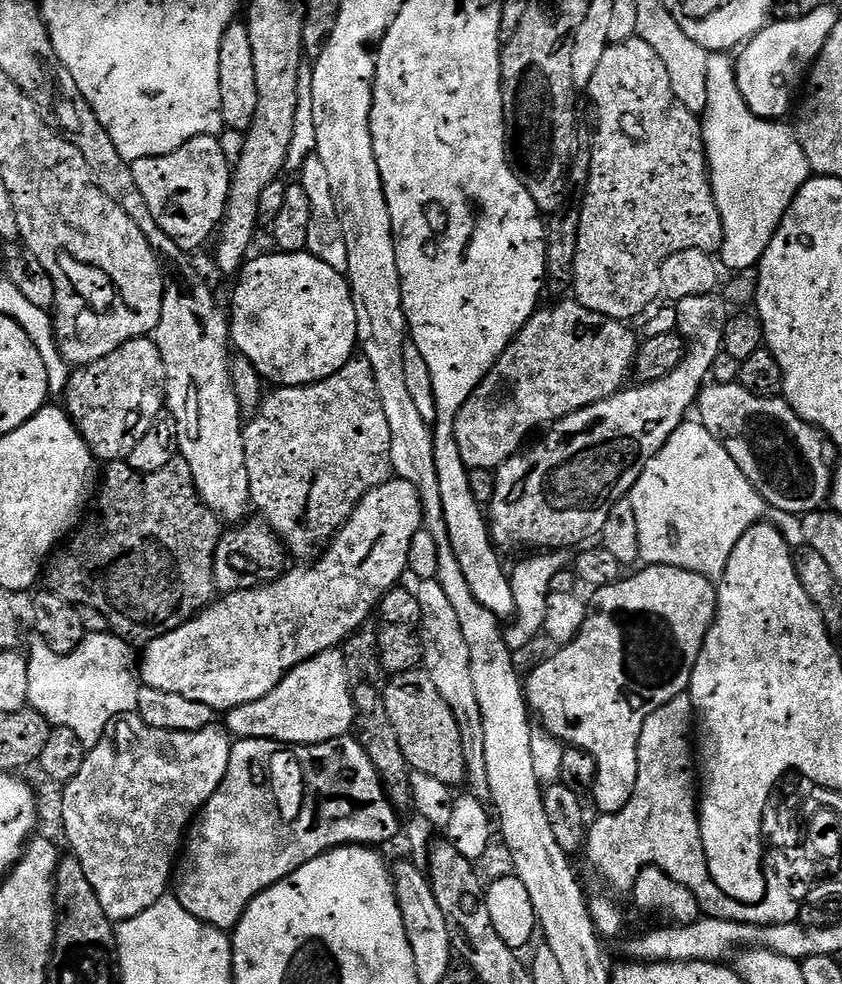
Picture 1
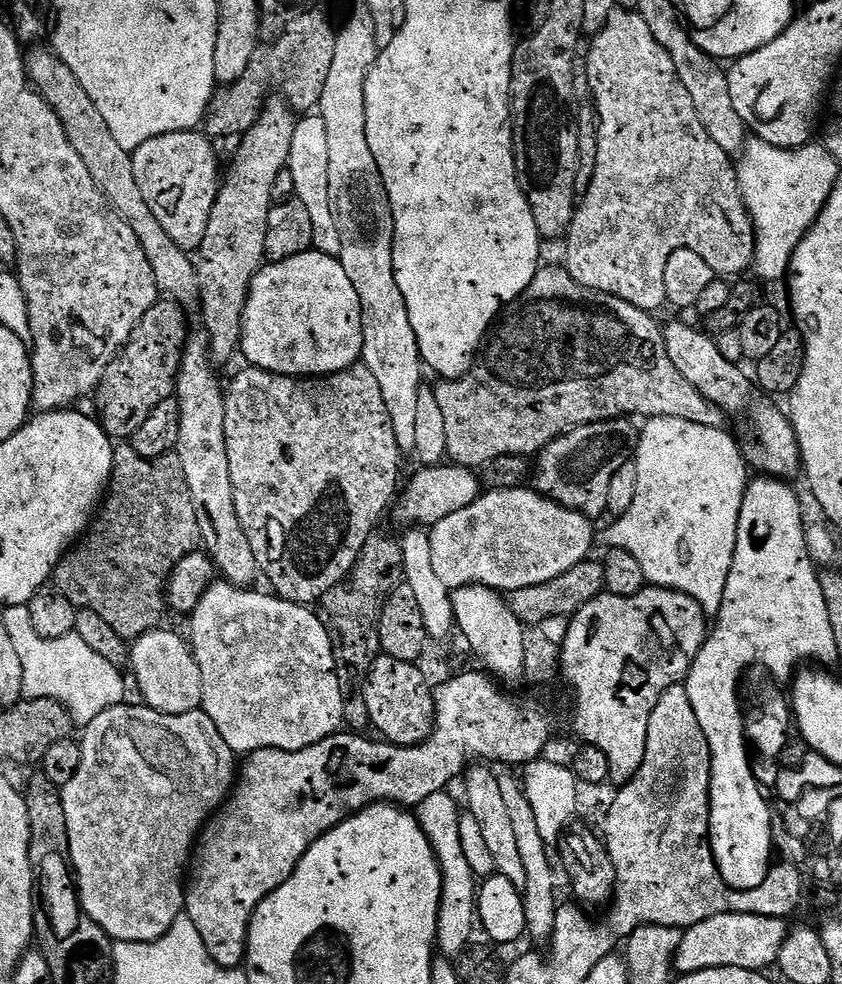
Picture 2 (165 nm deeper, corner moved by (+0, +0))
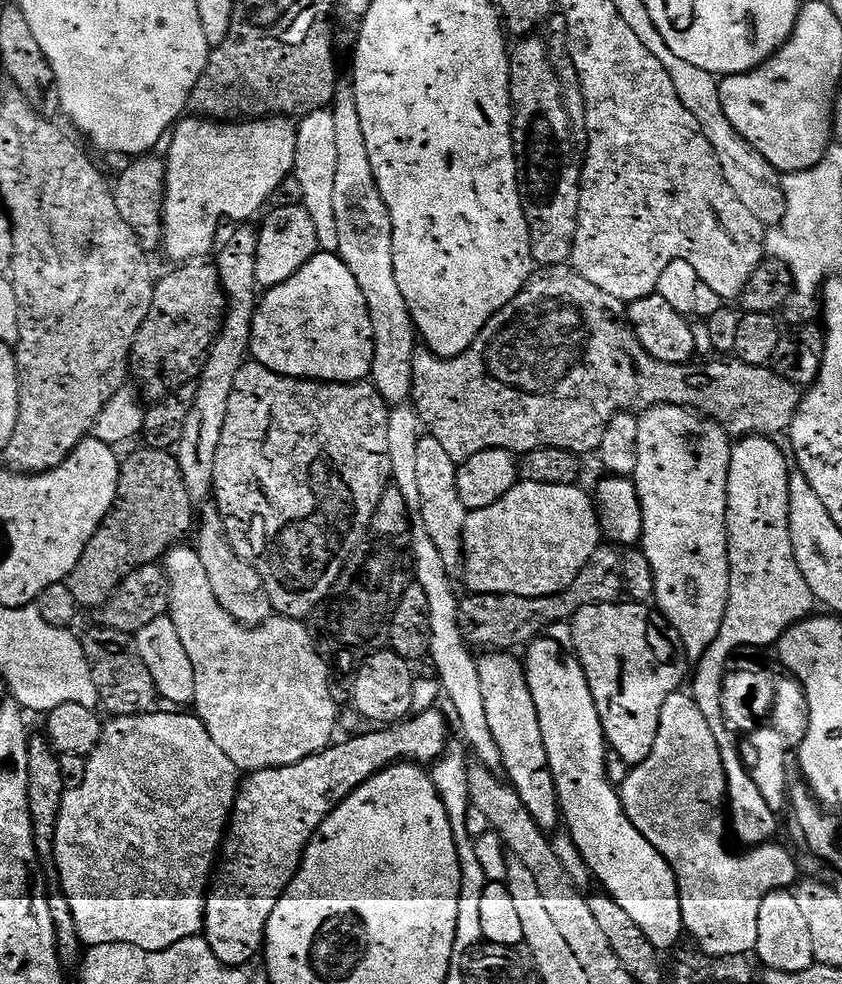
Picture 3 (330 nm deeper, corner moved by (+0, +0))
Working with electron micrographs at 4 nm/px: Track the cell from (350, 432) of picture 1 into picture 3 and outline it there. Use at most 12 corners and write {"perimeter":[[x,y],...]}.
{"perimeter":[[234,378],[212,496],[303,621],[392,467],[371,382]]}

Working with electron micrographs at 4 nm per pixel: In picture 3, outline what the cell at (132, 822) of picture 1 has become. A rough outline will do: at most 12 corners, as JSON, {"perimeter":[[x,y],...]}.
{"perimeter":[[112,716],[64,793],[80,943],[173,948],[242,783],[200,717]]}

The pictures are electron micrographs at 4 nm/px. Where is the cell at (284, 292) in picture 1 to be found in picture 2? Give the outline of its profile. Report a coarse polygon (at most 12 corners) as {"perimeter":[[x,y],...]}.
{"perimeter":[[339,259],[265,263],[248,291],[251,367],[329,376],[364,354]]}

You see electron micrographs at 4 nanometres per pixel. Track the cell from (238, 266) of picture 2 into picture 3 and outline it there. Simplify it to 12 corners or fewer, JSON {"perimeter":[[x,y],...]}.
{"perimeter":[[255,227],[214,249],[228,307],[174,455],[193,505],[212,496],[234,378],[258,303]]}

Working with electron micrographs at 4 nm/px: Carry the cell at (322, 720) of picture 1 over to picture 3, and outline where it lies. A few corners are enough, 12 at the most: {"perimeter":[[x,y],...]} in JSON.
{"perimeter":[[169,548],[194,712],[244,774],[336,732],[301,621],[239,624],[202,558]]}

